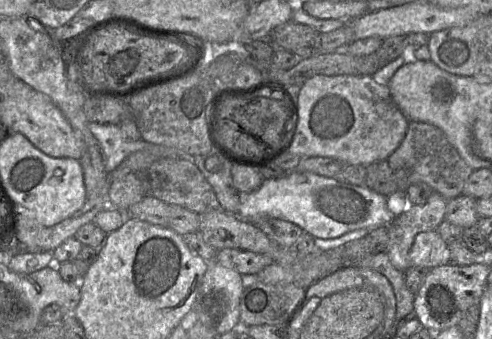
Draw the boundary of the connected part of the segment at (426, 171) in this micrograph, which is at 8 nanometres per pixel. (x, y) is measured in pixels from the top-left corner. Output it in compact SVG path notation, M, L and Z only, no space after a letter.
M409 121L406 135L399 147L389 156L388 163L393 171L397 185L398 198L406 199L403 194L410 185L425 183L433 191L442 195L445 199L450 200L462 194L463 187L472 173L473 169L464 161L456 148L449 142L445 134L439 128L423 122Z

